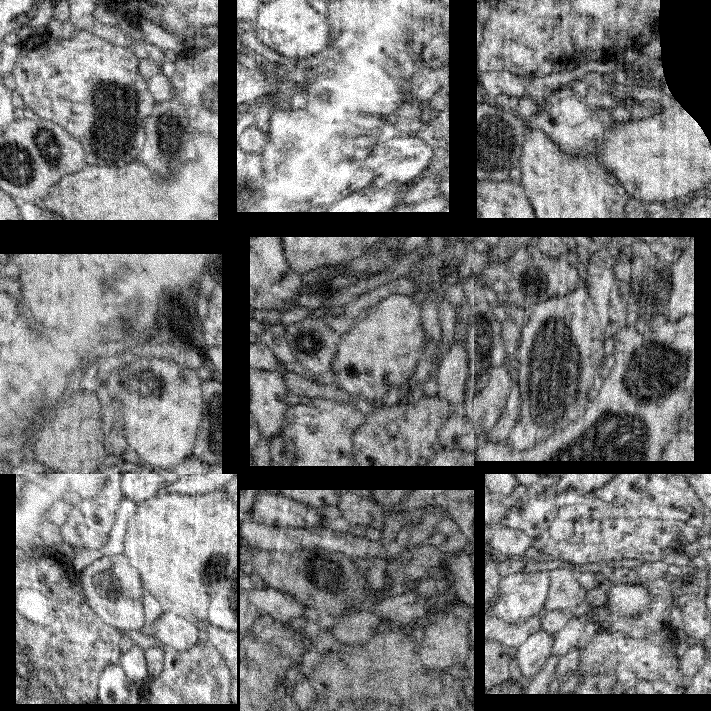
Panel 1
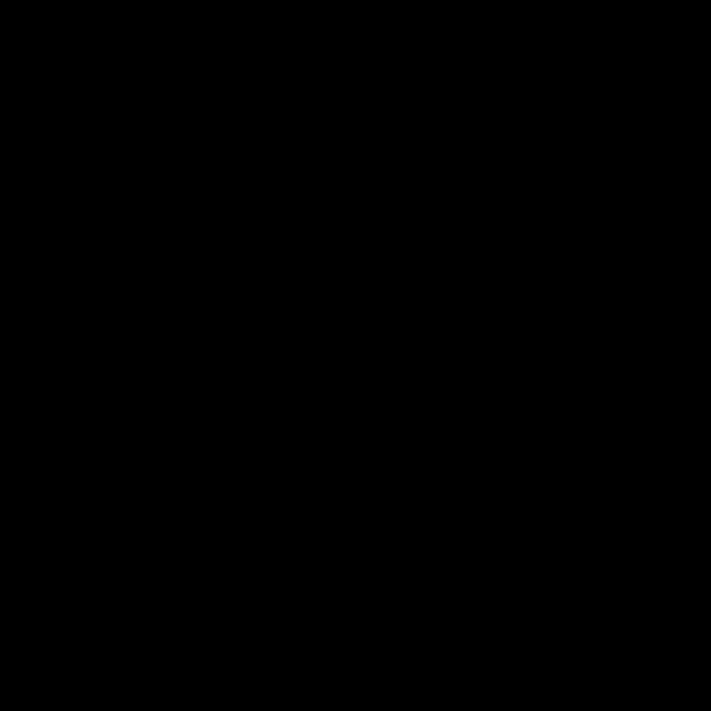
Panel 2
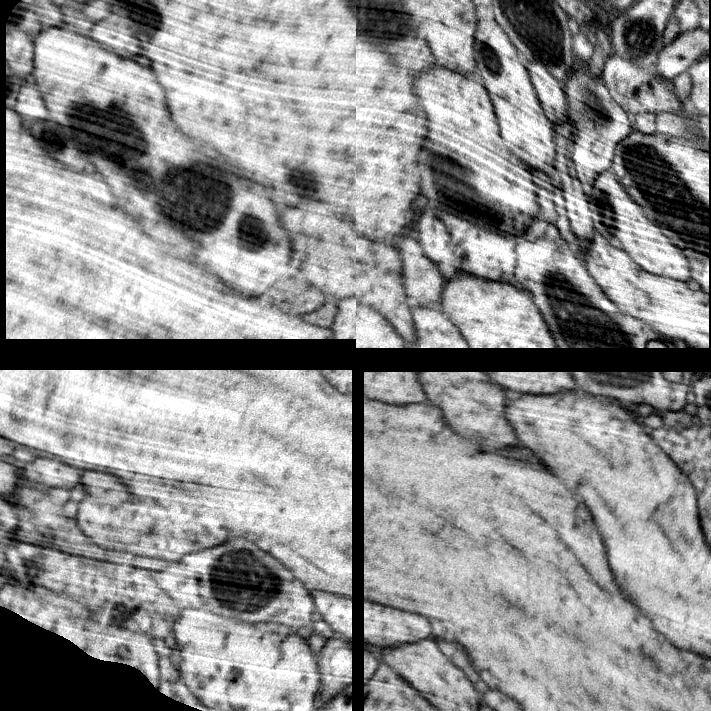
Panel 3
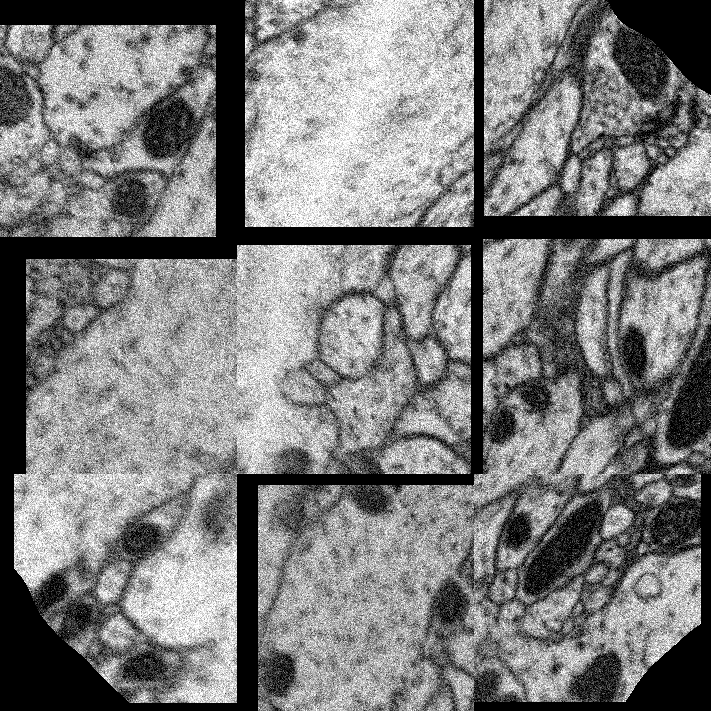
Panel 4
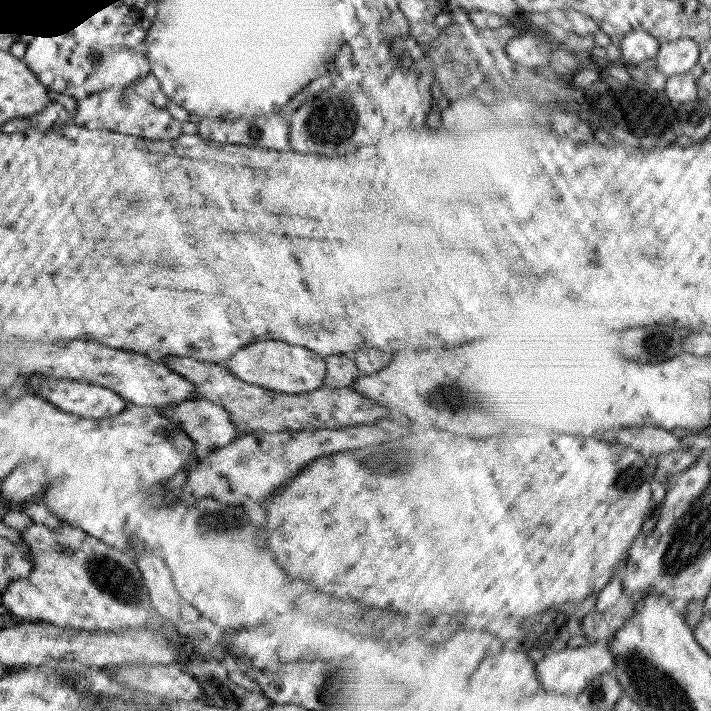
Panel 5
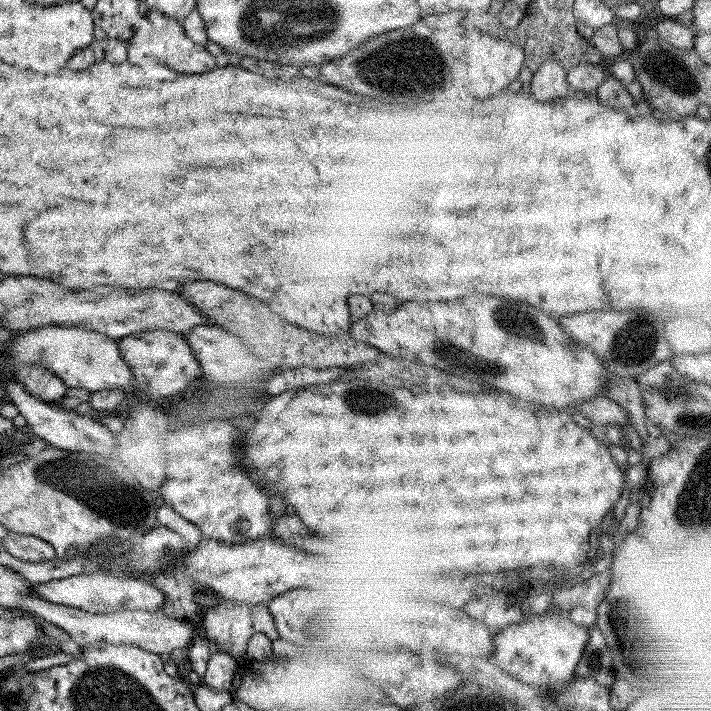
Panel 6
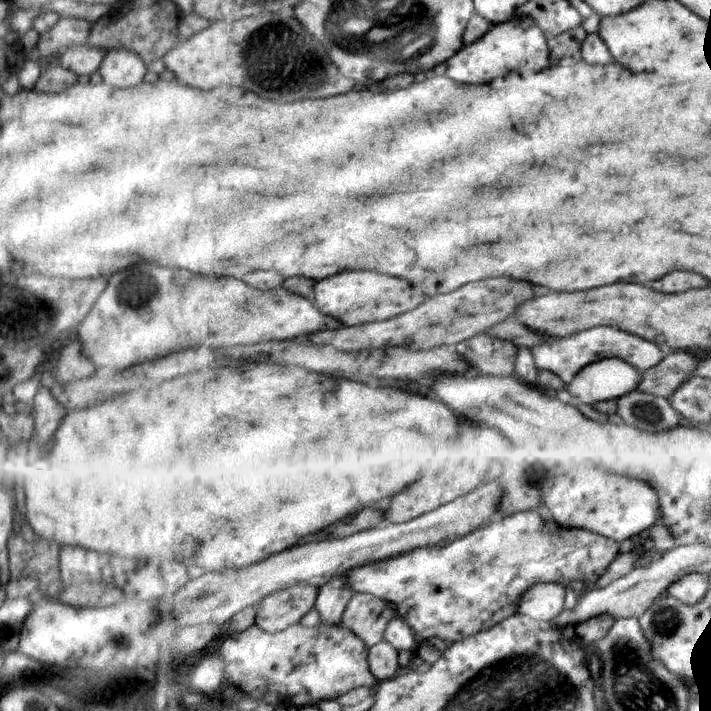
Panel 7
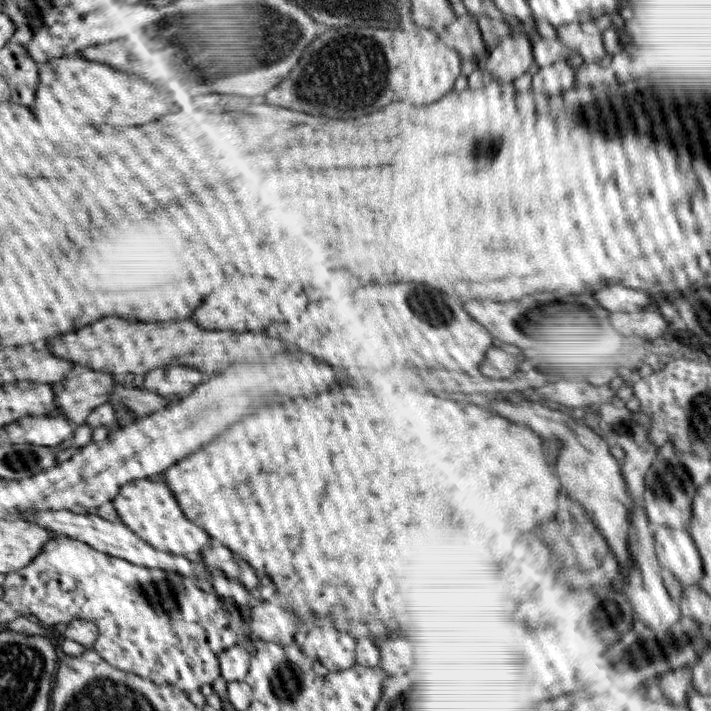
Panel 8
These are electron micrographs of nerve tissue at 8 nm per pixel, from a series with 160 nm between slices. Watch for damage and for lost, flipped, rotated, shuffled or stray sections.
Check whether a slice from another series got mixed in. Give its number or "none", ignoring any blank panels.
1

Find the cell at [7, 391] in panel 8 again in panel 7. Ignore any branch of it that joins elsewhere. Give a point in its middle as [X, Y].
[567, 357]

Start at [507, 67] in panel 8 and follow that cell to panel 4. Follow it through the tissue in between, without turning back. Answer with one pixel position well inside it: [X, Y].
[110, 290]

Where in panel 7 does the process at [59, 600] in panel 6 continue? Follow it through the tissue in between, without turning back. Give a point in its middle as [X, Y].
[545, 601]

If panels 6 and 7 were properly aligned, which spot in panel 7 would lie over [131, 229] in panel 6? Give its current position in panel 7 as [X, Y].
[530, 237]

